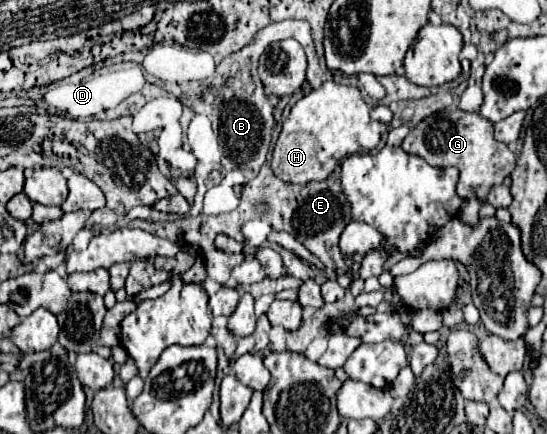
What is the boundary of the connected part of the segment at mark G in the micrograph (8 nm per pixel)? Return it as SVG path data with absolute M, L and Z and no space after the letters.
M455 109L455 115L429 115L425 117L403 141L401 149L409 155L419 155L433 167L457 167L459 181L457 193L463 199L475 197L485 201L491 187L501 185L507 175L515 169L515 153L509 151L505 143L495 141L493 137L493 123L481 117L479 113L467 113Z

